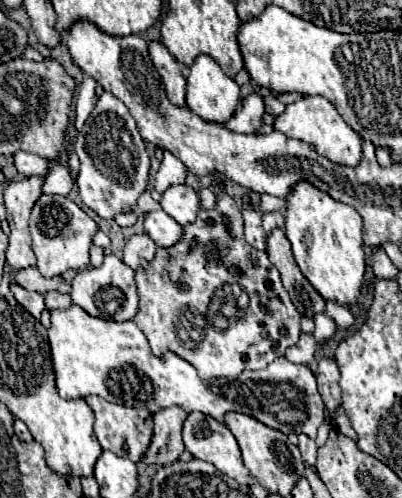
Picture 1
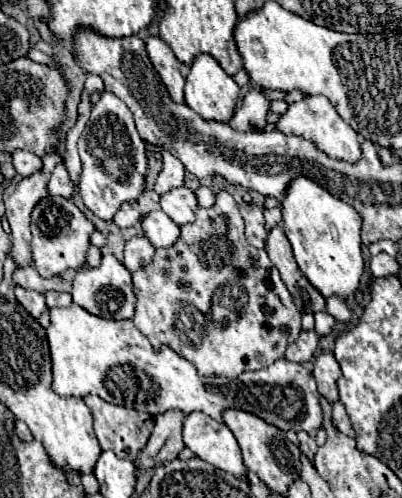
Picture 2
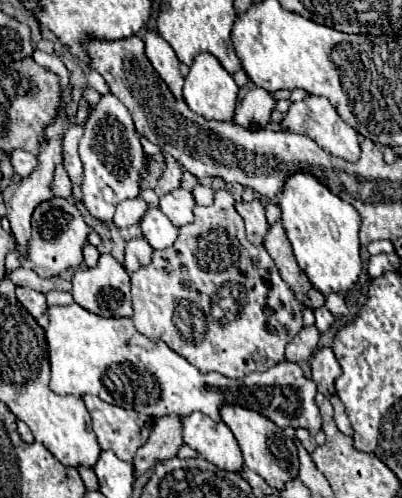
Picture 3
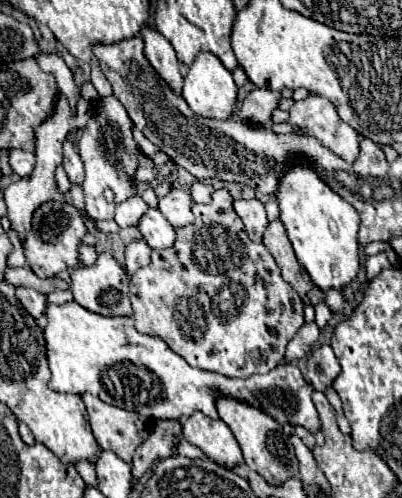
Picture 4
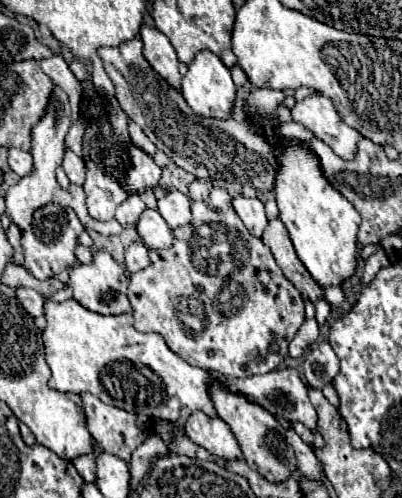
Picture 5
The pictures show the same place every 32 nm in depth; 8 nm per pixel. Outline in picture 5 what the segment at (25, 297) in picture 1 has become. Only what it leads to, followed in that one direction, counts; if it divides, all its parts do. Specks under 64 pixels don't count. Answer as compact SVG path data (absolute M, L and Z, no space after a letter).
M16 288L16 296L20 300L20 304L24 306L24 310L30 314L30 316L42 316L44 314L44 302L46 298L40 296L36 290L32 288Z

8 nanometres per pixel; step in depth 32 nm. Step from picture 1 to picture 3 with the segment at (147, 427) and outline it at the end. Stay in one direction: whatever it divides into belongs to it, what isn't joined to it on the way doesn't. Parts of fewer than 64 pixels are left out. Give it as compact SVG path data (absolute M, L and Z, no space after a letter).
M90 394L84 396L84 404L86 404L86 408L92 414L92 426L94 426L94 432L96 432L100 448L102 450L112 450L118 458L122 458L126 462L132 462L136 450L148 440L150 430L154 426L154 420L150 416L138 414L136 410L124 410L120 406L106 404L98 396L90 396Z

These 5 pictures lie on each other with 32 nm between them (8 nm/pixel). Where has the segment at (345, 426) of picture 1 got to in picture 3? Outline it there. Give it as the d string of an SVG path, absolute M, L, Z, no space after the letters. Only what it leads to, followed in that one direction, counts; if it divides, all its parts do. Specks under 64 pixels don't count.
M330 396L330 402L334 406L334 422L336 422L338 430L346 436L352 436L352 426L350 426L350 420L348 420L346 412L344 412L344 404L340 402L338 396Z

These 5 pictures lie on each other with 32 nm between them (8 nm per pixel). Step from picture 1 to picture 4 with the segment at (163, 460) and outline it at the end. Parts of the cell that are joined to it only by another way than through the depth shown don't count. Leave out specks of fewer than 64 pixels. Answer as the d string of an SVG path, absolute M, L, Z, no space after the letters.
M158 420L152 434L134 454L132 460L132 476L134 482L154 464L160 460L160 456L172 456L176 452L176 444L182 440L182 426L178 420Z

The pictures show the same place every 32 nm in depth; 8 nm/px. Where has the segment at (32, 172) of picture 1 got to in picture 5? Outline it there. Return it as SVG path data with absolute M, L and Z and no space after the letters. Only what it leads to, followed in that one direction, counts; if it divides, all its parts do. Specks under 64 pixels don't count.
M20 148L8 150L8 164L18 176L26 176L32 170L32 154L24 152Z

